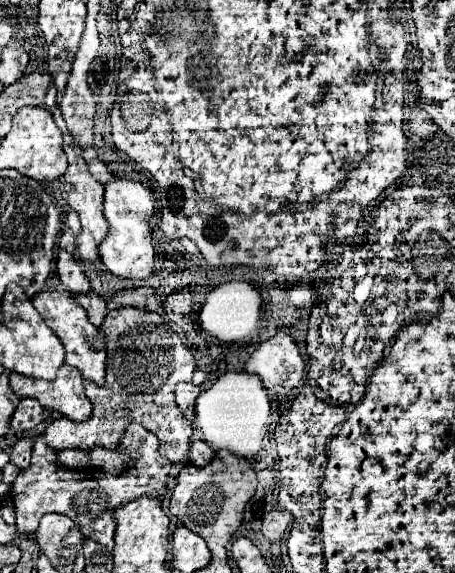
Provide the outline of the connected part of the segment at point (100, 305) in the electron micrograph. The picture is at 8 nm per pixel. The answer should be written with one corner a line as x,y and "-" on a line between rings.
95,292
77,294
75,300
87,310
87,316
89,316
91,324
99,328
101,322
103,322
103,318
105,318
105,314
107,314
107,302
99,294
95,294

